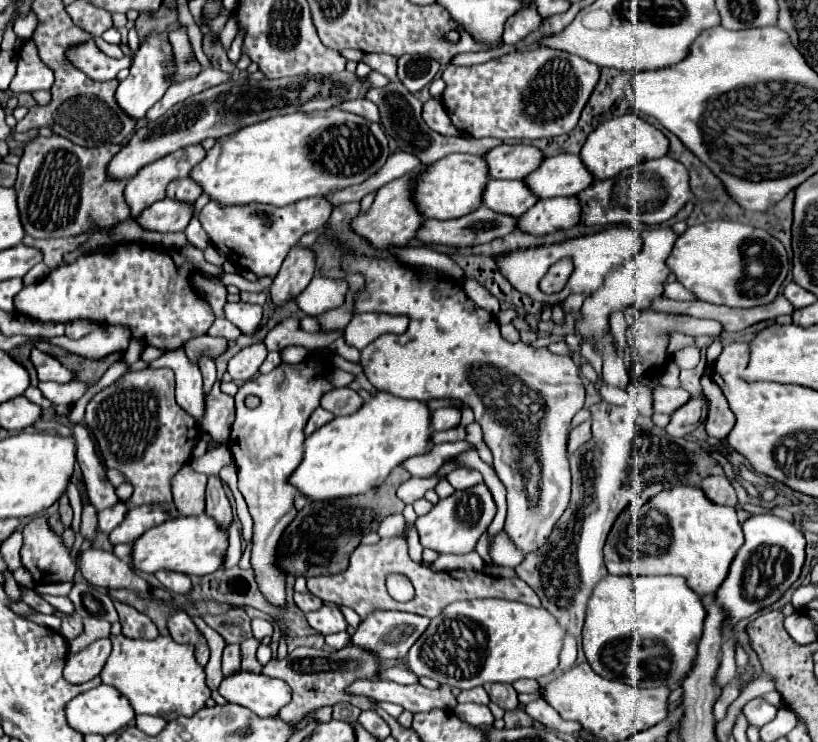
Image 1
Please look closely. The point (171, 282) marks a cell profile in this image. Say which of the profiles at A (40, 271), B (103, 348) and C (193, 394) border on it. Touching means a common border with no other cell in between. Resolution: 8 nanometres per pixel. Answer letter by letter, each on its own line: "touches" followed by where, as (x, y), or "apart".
A: touches (37, 281)
B: touches (117, 324)
C: touches (174, 347)

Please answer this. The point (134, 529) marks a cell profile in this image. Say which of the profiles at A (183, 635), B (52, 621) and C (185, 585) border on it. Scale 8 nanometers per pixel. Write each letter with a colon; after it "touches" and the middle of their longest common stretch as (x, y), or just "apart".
A: apart
B: apart
C: apart

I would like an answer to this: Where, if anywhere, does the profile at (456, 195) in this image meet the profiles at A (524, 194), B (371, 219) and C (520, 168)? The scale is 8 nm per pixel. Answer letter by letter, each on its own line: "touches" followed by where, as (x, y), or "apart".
A: touches (482, 191)
B: touches (411, 198)
C: touches (486, 166)

